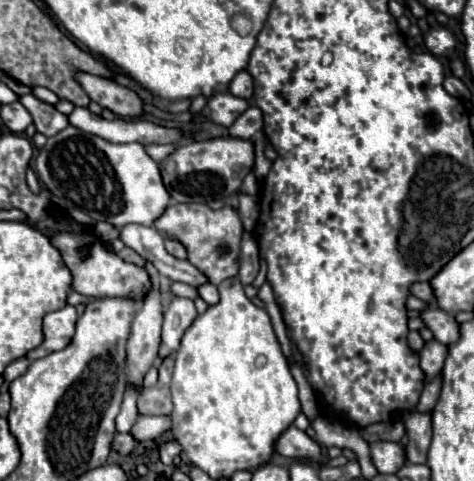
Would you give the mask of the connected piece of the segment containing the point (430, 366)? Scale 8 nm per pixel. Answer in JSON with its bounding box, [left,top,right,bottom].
[420,340,446,382]

